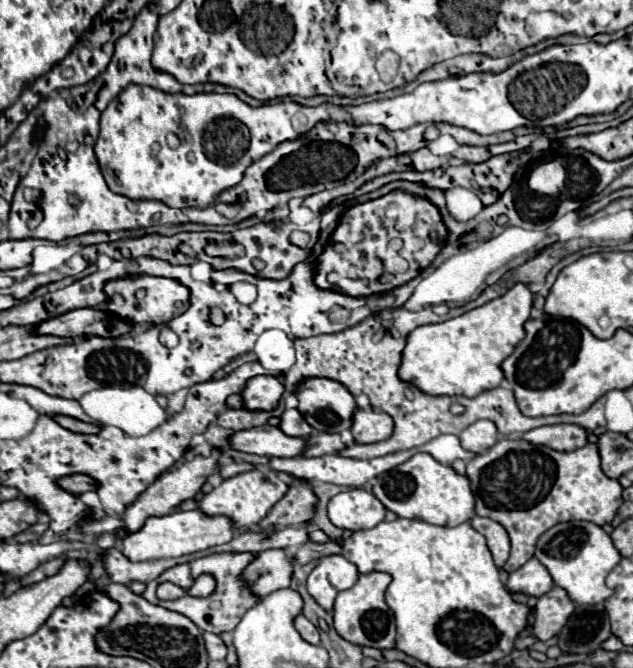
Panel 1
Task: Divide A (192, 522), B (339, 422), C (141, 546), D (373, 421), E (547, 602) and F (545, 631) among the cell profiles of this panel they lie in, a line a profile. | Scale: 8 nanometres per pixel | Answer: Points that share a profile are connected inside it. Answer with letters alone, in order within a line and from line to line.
A C
B
D
E F

